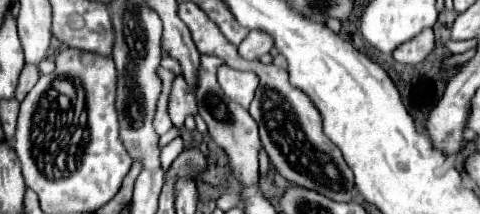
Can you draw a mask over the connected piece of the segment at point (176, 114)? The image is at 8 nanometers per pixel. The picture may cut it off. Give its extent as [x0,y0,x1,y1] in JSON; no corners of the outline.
[169,75,197,129]

